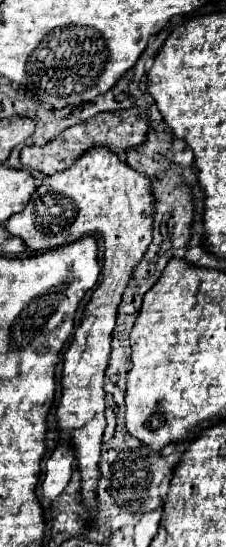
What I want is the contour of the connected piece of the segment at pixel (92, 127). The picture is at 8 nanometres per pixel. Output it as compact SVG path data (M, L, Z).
M127 109L121 113L99 113L97 117L91 117L81 125L73 125L73 129L67 129L65 133L61 133L61 137L55 137L53 141L47 141L43 145L35 143L31 147L23 147L19 159L21 165L29 169L35 169L43 175L55 175L69 169L77 161L77 157L81 157L81 153L97 145L103 145L117 155L135 149L145 141L145 133L147 133L147 115L143 109Z

